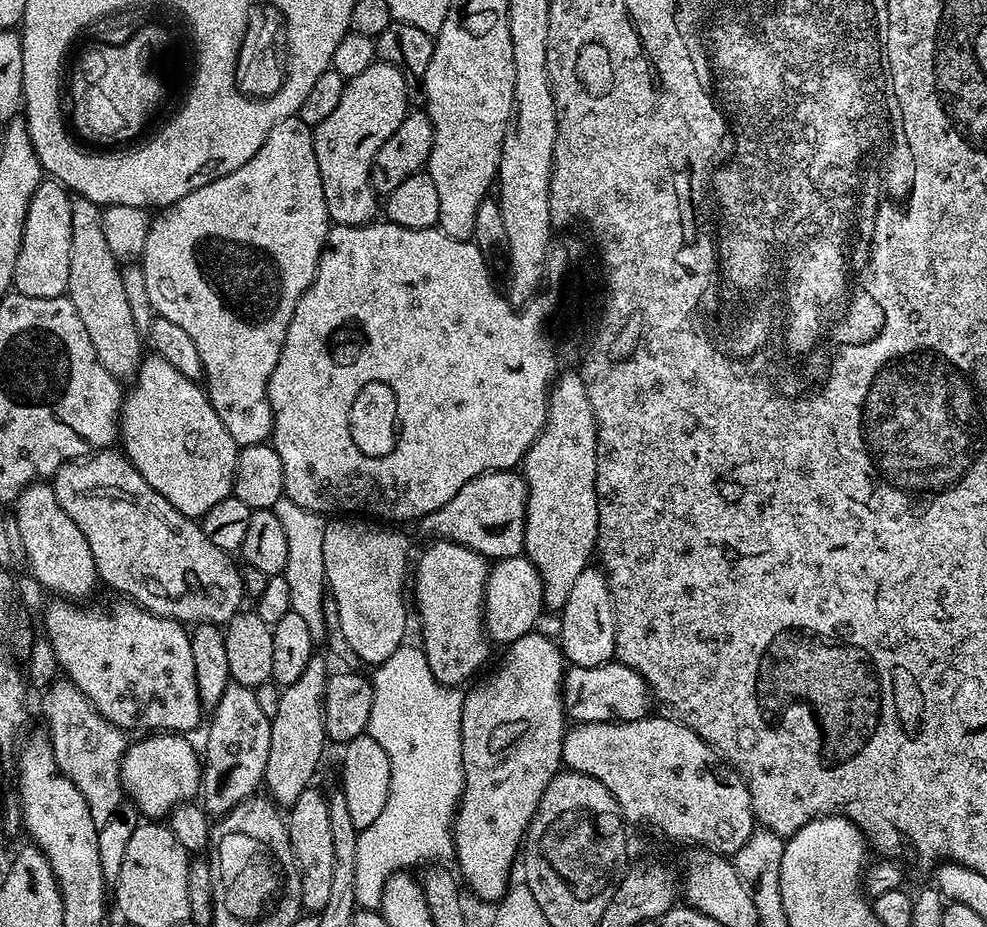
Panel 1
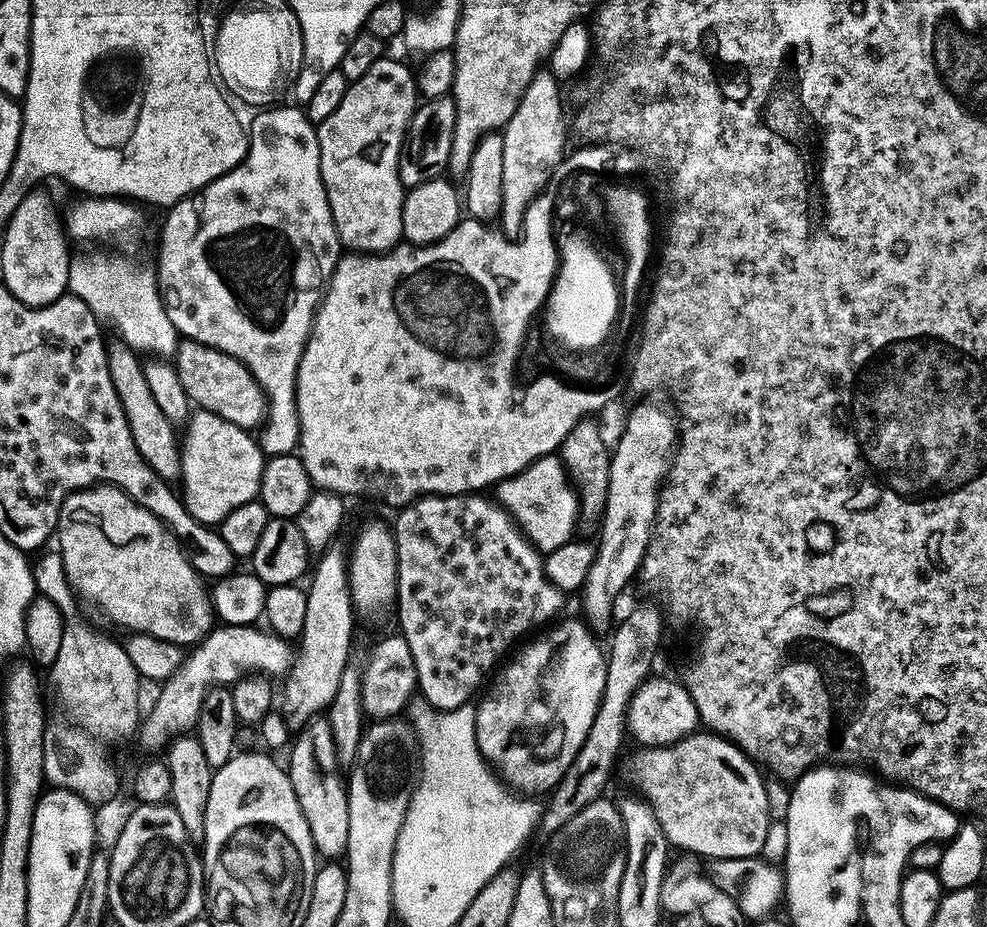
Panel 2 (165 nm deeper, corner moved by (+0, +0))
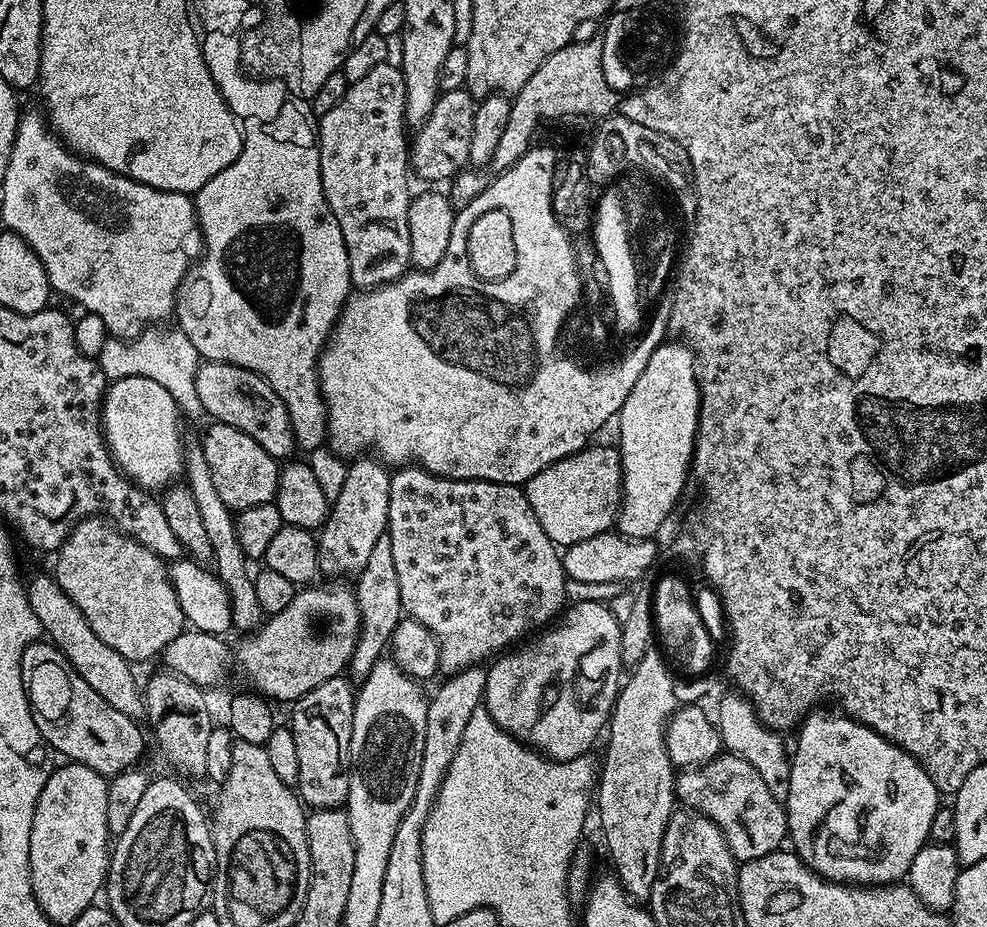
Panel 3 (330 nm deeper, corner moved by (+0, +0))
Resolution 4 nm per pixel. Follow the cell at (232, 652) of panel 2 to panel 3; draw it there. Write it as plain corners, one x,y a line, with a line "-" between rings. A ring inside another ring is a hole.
332,582
329,588
304,586
297,591
296,597
286,606
286,610
273,612
251,634
234,648
234,660
242,671
248,675
248,680
257,693
276,700
295,702
305,696
314,686
322,686
330,678
341,675
348,667
348,661
354,654
356,639
359,638
360,614
356,593
347,583

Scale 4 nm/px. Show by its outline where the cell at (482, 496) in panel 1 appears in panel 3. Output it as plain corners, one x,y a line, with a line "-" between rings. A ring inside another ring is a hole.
589,446
534,474
523,489
530,502
530,510
534,510
534,518
542,522
542,530
546,530
553,544
567,546
594,538
594,534
607,532
615,525
623,482
619,451
615,447

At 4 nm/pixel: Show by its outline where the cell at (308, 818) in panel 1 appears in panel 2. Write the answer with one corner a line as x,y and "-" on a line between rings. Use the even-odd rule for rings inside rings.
327,719
310,720
299,729
291,741
288,754
286,771
290,786
294,786
298,806
302,806
302,814
306,814
306,826
310,826
310,838
316,847
317,857
328,862
339,861
348,851
346,838
350,838
350,810
346,780
334,754
334,740

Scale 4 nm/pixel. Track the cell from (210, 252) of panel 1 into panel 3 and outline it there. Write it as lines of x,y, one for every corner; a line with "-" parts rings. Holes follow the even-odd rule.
293,98
288,103
288,108
284,108
284,112
280,112
280,120
276,120
276,124
264,124
264,128
244,128
242,132
242,143
240,145
240,153
238,158
230,166
226,166
226,170
222,170
222,174
214,174
214,178
210,178
210,182
206,182
201,188
194,193
194,203
196,205
196,221
200,224
200,233
204,235
204,251
199,260
193,263
188,273
184,275
184,280
180,283
180,289
176,295
176,310
174,313
175,323
181,332
186,334
186,338
190,338
190,342
194,342
194,346
200,352
204,360
221,360
227,364
243,364
252,372
257,372
267,384
273,388
278,394
278,398
282,398
282,402
288,411
288,417
292,423
292,433
296,435
296,442
305,453
313,452
314,449
321,447
328,439
328,409
324,406
324,396
320,392
320,354
324,351
324,345
328,343
328,338
332,334
333,328
336,326
336,319
340,317
340,311
344,308
350,293
353,291
354,285
350,278
350,262
346,254
346,242
342,238
342,226
338,226
338,218
334,218
334,210
330,210
330,206
326,202
326,194
322,190
322,174
320,173
320,145
318,143
318,128
314,123
312,115
312,106
307,99

